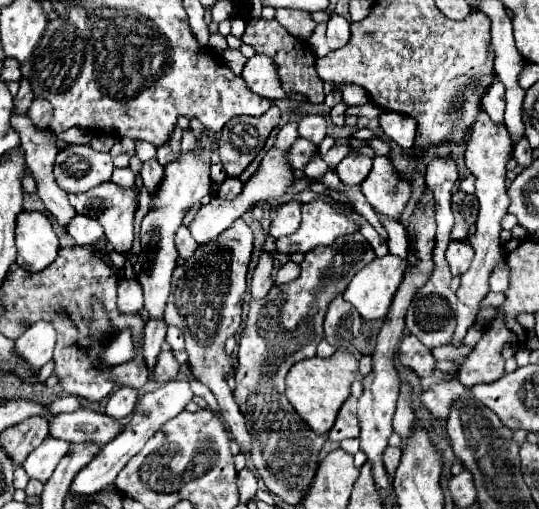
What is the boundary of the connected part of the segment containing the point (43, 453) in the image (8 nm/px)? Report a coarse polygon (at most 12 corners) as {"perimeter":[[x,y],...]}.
{"perimeter":[[48,436],[22,464],[46,482],[68,452],[66,440]]}

